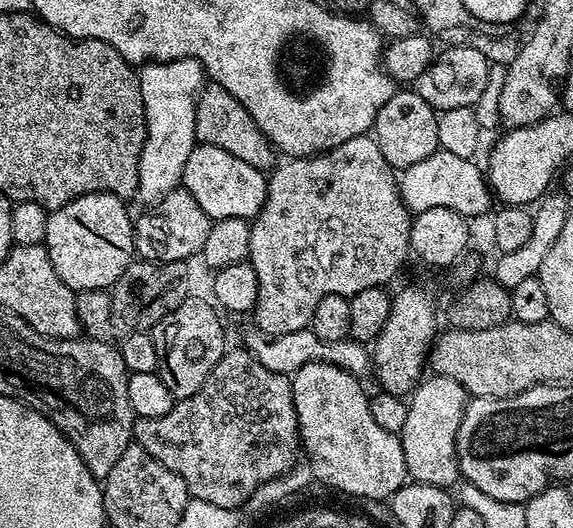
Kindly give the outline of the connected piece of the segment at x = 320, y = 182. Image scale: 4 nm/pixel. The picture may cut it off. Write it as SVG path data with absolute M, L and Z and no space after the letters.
M366 133L359 137L351 137L351 141L343 141L343 145L333 147L329 151L323 151L308 157L289 157L278 162L273 170L268 172L265 184L265 206L261 208L257 218L252 220L249 232L251 233L251 245L249 246L249 257L247 262L253 266L259 281L259 293L257 304L253 306L251 318L254 319L256 330L262 335L282 335L283 333L295 333L304 331L309 327L311 317L315 313L315 305L323 301L323 297L332 295L343 295L351 297L368 287L385 287L401 271L405 258L410 258L411 248L409 238L411 237L411 225L413 220L411 212L405 207L401 199L401 188L395 169L379 153L379 145L372 134Z

